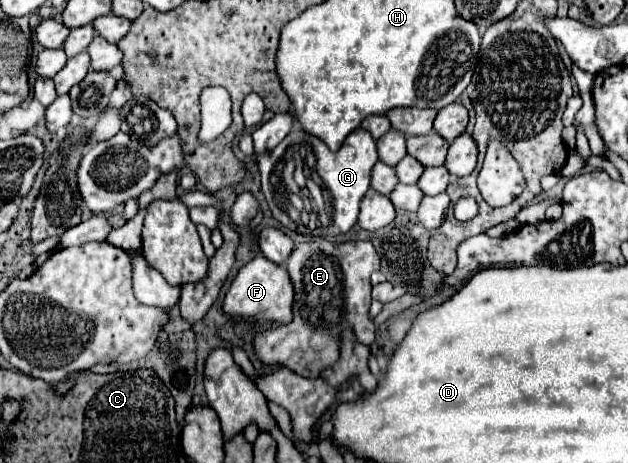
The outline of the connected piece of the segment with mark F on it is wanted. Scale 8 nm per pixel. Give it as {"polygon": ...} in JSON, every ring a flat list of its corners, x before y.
{"polygon":[[255,256,249,264,245,264,237,276,233,278,225,300,223,300,223,312,229,318,255,318,257,322,277,322,277,324,289,324,293,320,291,314,293,304,293,284,283,266,277,266,269,262,265,256]]}

